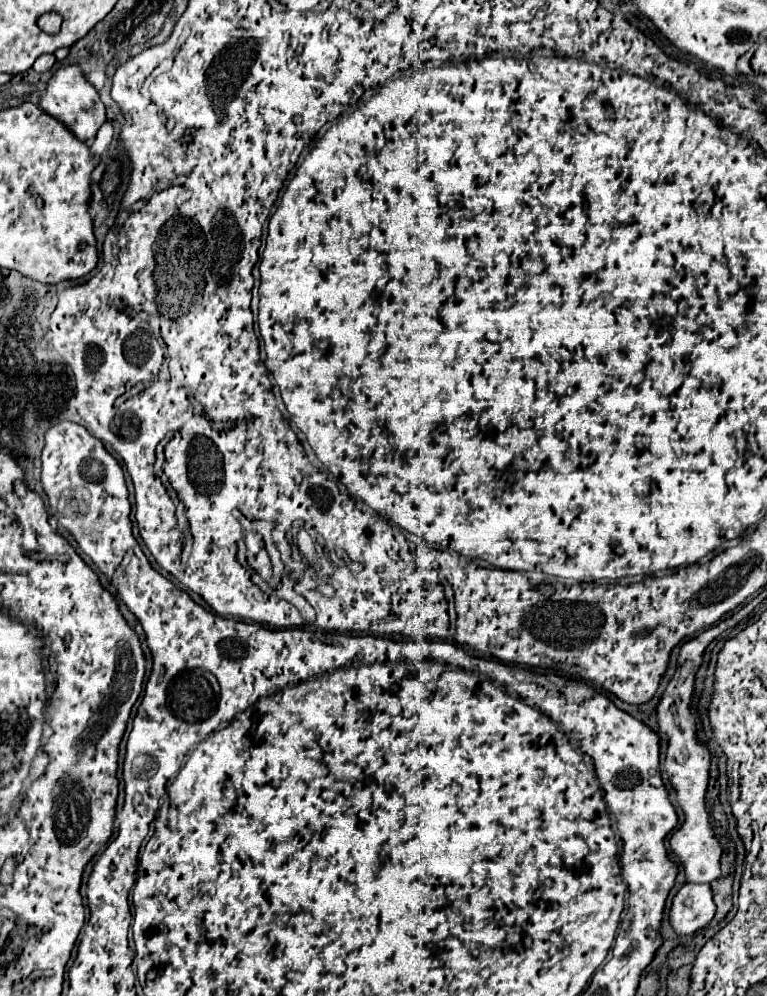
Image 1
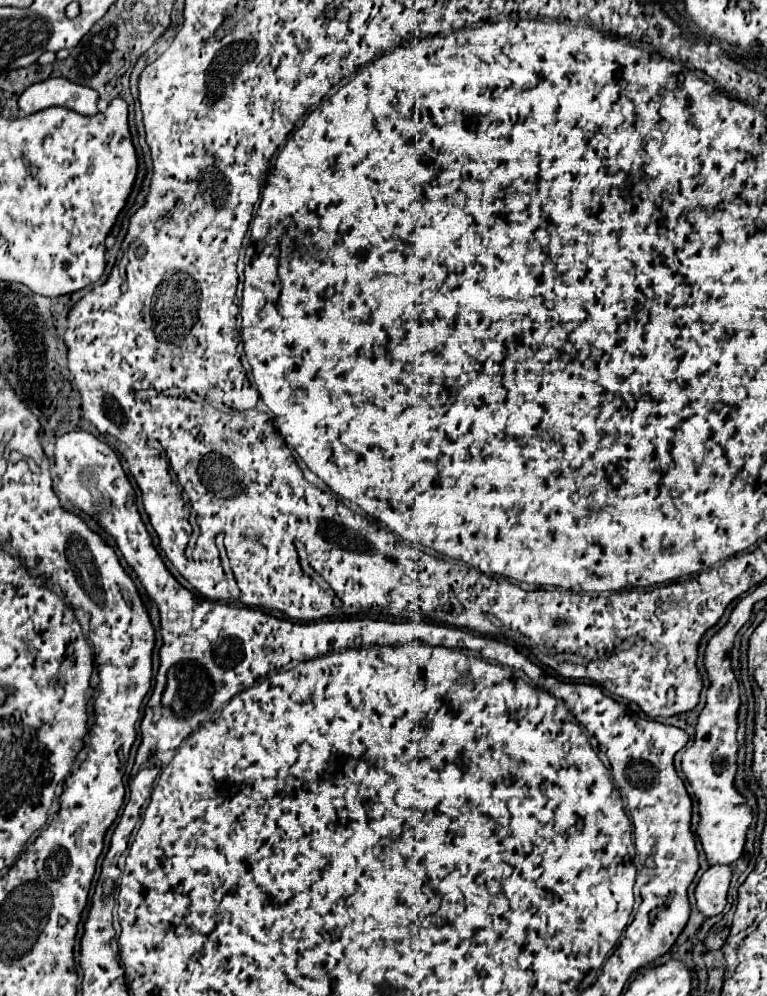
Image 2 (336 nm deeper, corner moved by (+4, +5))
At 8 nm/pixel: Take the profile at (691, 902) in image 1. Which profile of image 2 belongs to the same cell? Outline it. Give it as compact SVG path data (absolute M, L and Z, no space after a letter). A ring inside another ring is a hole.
M712 865L700 879L696 887L696 903L698 909L706 915L720 915L726 907L728 887L732 879L732 867L730 865Z

